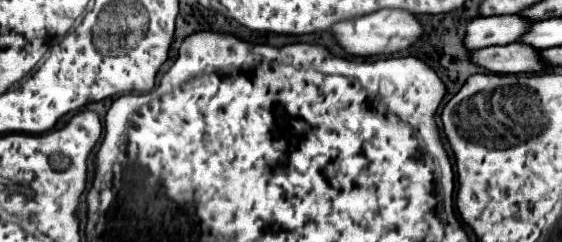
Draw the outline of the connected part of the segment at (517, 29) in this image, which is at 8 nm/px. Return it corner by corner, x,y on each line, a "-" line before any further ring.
488,16
488,18
474,18
464,32
462,44
466,50
478,50
478,48
486,48
486,46
494,46
494,44
512,44
516,42
516,38
520,38
524,26
528,26
530,22
524,22
524,18
516,18
516,16

